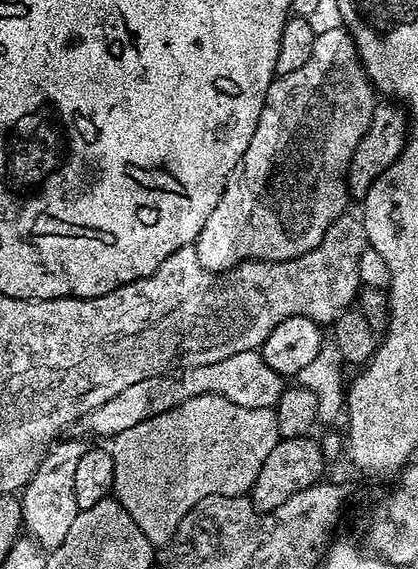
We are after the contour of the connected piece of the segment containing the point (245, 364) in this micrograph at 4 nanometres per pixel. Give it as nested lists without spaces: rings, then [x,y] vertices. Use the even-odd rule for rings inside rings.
[[[258,350],[236,352],[236,356],[216,360],[216,364],[196,365],[192,368],[170,371],[160,376],[150,376],[145,380],[140,380],[139,383],[130,384],[119,395],[84,415],[76,423],[76,430],[82,436],[92,434],[108,440],[119,435],[120,432],[134,428],[144,420],[151,419],[152,416],[162,415],[202,395],[215,394],[224,400],[232,400],[232,404],[240,404],[240,408],[274,410],[282,396],[284,389],[282,382],[284,382],[283,375],[278,374],[276,368],[270,368]]]

